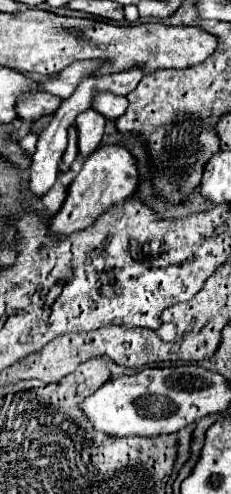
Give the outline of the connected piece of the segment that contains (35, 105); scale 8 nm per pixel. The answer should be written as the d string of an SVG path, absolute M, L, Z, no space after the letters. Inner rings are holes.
M26 93L20 99L20 105L16 109L18 109L20 119L38 121L44 115L54 115L60 109L60 103L62 99L50 93Z

